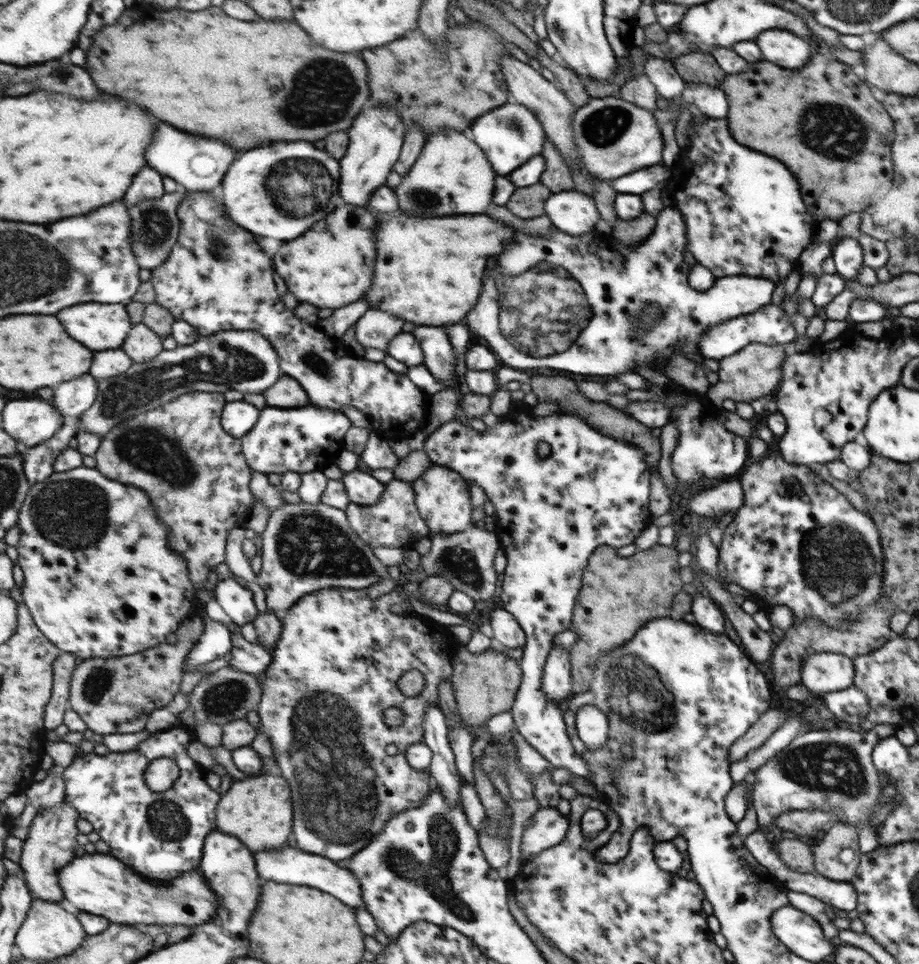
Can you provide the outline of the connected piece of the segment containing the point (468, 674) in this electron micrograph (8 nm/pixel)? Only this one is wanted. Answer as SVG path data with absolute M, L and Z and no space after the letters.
M454 644L455 647L455 676L451 676L450 684L456 686L453 689L456 712L462 722L462 726L481 726L491 716L510 710L516 692L522 683L521 667L517 666L515 659L507 657L502 652L485 646L479 652L470 652L464 645Z

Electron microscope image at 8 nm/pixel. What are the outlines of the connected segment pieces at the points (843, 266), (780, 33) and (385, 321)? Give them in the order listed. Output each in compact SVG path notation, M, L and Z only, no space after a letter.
M843 236L836 239L831 247L830 255L836 268L836 274L853 281L863 266L863 252L857 239Z
M788 30L763 31L753 41L761 52L761 59L780 68L797 69L810 62L808 43Z
M369 309L359 318L357 324L356 340L364 349L377 349L385 351L403 328L405 319L393 316L388 312L379 312L377 309Z

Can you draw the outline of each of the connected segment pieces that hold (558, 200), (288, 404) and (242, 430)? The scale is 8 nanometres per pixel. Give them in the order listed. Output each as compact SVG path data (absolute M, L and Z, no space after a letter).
M576 190L551 193L545 200L545 216L553 227L565 234L579 236L591 232L600 214L594 201Z
M283 376L264 392L267 405L274 408L298 408L310 405L306 388L291 376Z
M245 401L229 402L222 415L222 426L231 436L242 439L253 430L259 418L257 406Z

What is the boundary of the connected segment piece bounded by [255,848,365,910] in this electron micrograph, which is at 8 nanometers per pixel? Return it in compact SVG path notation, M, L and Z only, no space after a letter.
M283 848L279 852L257 852L257 872L261 878L265 880L273 880L273 882L287 882L287 884L299 884L299 886L313 886L319 888L323 892L329 892L333 896L337 896L339 900L343 900L345 904L351 904L353 910L363 908L363 900L361 900L361 887L359 887L359 879L351 870L337 866L334 860L314 855L308 852L301 852L297 848Z

